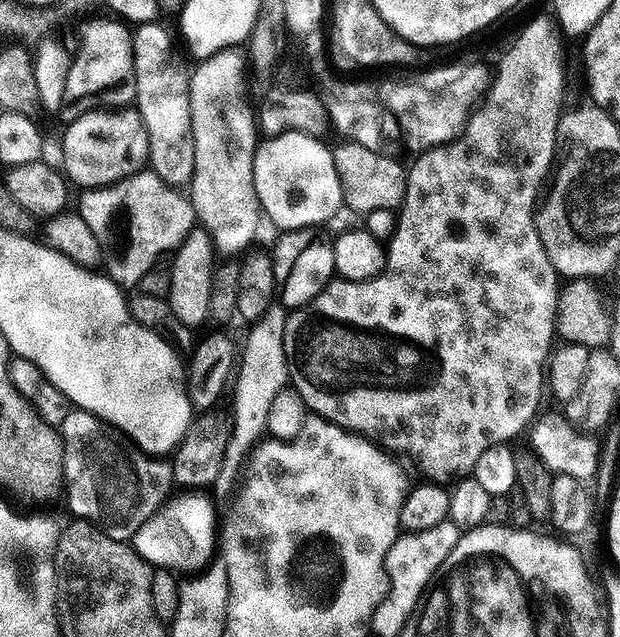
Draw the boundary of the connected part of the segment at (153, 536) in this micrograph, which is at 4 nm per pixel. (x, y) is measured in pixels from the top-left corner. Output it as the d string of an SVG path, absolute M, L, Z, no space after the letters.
M183 490L172 495L135 531L133 547L141 559L155 568L170 568L176 574L191 574L202 567L209 548L214 547L217 516L211 500L199 490Z

